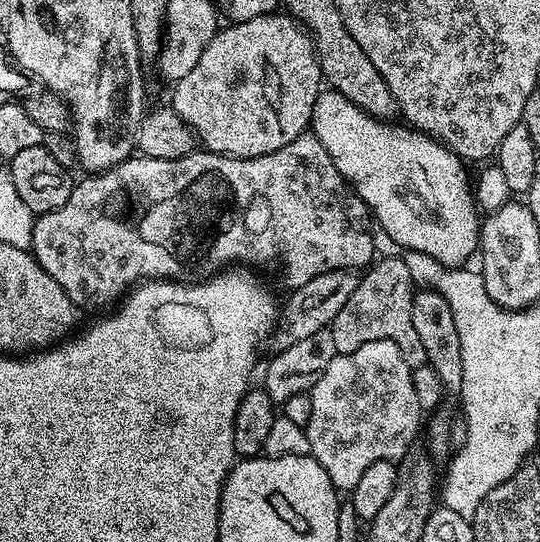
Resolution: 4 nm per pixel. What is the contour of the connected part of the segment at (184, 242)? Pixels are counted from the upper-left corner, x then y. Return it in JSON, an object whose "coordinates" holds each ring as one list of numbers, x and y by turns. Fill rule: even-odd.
{"coordinates":[[306,131,291,139,291,143,287,143,287,147,279,147,279,151,271,151,258,157,224,157,221,153,208,151,194,151,179,159,151,159,134,155,115,168,105,170,104,173,85,175,82,178,82,181,78,180,74,184,71,195,67,203,63,203,63,207,50,213,42,213,34,220,31,246,33,258,39,263,39,267,43,267,43,271,47,271,47,275,51,275,51,279,55,279,55,283,59,283,59,287,63,287,63,291,67,291,67,295,82,310,101,309,109,304,112,306,118,299,124,298,130,289,146,281,197,283,236,265,241,267,261,265,268,257,281,257,281,273,285,276,290,290,303,287,305,283,317,275,323,275,324,272,336,269,361,271,375,261,373,247,375,225,371,220,370,211,353,186,343,175,339,175,331,155,327,155,327,147,319,143,319,139,312,131]]}

